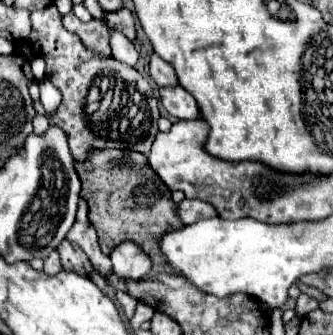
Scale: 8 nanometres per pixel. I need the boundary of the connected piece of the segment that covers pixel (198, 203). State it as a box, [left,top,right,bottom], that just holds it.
[178,198,216,224]

